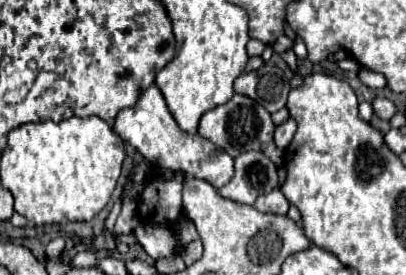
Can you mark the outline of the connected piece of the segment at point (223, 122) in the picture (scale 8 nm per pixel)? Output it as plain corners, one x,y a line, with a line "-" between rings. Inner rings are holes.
235,94
229,102
209,110
199,122
199,136
213,142
221,150
225,150
229,156
237,158
239,154
249,152
249,150
261,150
267,158
271,158
277,166
281,166
283,152
273,142
273,130
275,130
275,124
271,120
271,114
259,102
243,94

